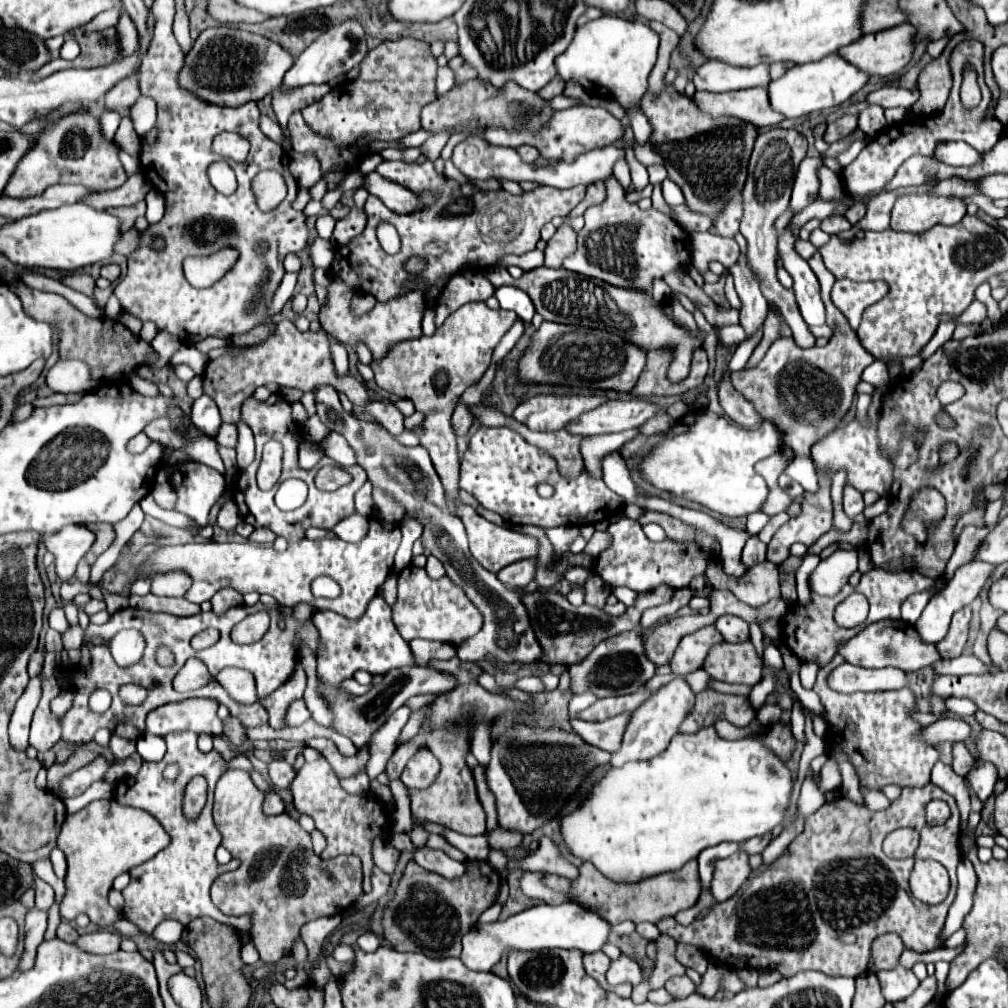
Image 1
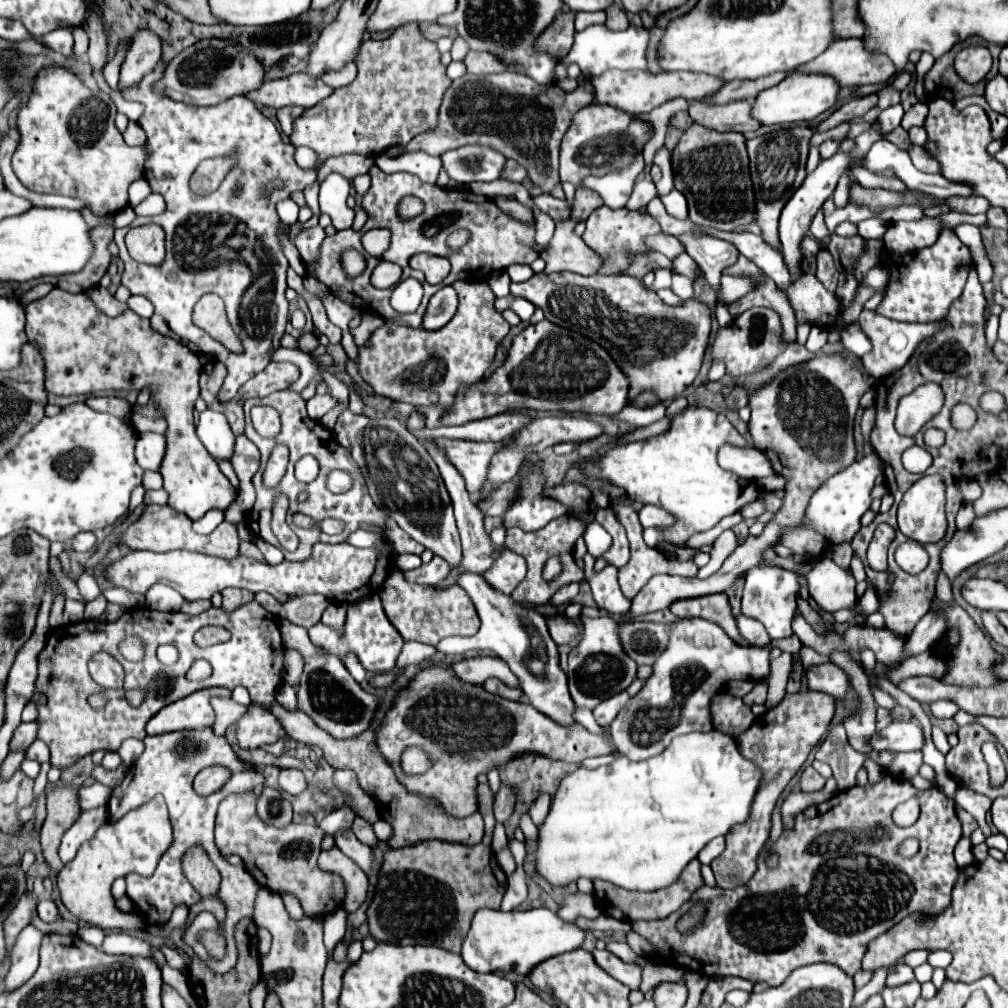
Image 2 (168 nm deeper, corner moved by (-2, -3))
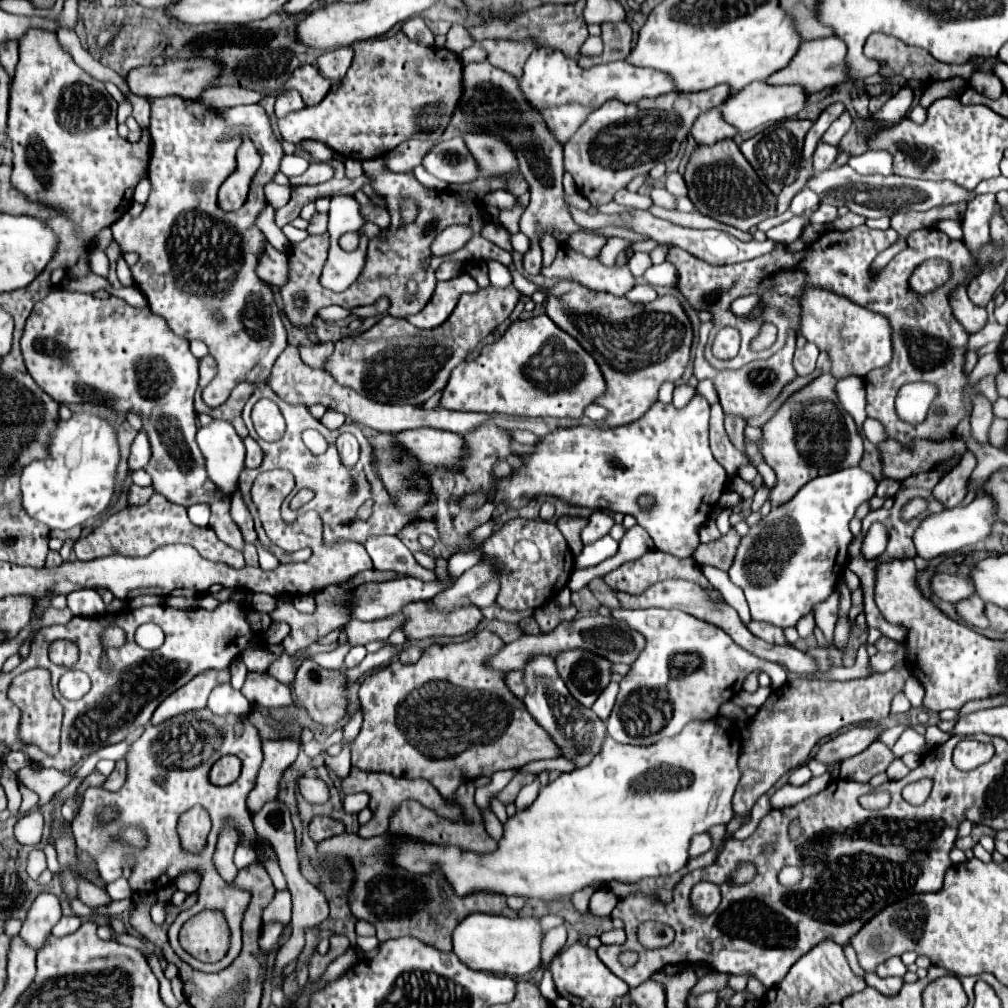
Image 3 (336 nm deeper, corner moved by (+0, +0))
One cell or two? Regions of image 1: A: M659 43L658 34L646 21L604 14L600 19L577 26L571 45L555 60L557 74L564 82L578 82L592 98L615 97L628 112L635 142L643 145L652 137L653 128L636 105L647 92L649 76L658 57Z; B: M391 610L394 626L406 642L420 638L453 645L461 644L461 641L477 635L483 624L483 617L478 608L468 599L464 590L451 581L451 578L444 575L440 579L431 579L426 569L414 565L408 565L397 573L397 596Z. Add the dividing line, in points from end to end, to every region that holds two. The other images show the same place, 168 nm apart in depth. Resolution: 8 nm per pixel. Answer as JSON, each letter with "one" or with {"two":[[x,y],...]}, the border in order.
{"A":"one","B":"one"}

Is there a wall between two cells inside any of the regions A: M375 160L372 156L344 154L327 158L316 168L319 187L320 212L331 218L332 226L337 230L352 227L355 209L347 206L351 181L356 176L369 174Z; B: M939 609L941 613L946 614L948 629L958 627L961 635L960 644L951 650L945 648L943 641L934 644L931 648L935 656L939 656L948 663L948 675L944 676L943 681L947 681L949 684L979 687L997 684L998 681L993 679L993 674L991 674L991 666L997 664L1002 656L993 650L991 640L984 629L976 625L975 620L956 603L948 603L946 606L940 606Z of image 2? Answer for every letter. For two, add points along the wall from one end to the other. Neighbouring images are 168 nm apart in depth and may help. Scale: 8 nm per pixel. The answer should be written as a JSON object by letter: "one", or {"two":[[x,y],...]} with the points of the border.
{"A":{"two":[[350,181],[342,173],[331,171],[320,182]]},"B":"one"}

